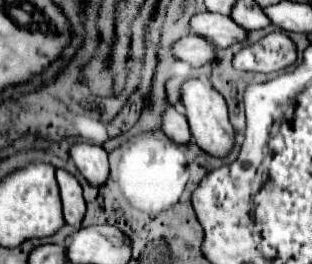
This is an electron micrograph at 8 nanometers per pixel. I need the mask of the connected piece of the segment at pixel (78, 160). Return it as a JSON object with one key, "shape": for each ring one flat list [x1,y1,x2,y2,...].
{"shape":[[76,143,72,145,70,155,78,171,88,181,88,185,98,187,98,189,106,185,110,167,108,167,108,153,102,147,90,145,90,143]]}

